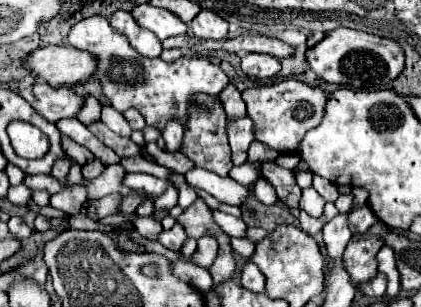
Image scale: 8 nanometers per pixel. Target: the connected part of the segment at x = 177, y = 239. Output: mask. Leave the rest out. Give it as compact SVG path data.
M175 224L171 230L163 230L157 238L157 242L161 242L165 248L173 250L173 252L179 252L181 250L181 244L187 240L187 234L183 232L183 226L181 224Z

